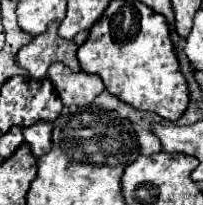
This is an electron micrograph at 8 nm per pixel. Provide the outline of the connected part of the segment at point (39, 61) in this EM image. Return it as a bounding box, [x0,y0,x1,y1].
[17,22,89,80]

